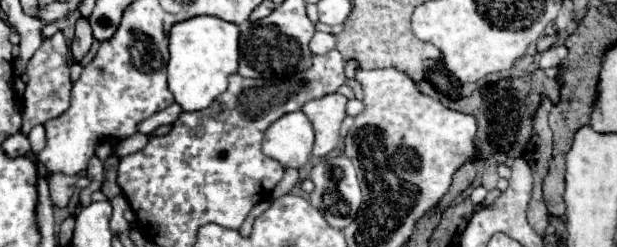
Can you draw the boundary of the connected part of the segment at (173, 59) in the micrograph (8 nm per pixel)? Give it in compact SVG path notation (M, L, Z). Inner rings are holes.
M194 17L176 23L170 33L168 89L182 111L202 111L228 87L228 77L238 69L238 27L218 17Z

